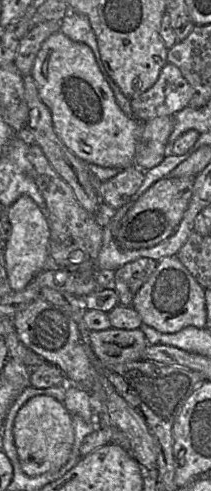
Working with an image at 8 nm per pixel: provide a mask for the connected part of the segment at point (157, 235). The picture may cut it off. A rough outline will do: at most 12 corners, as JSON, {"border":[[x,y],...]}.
{"border":[[164,177],[118,222],[122,250],[150,248],[177,229],[195,177]]}

